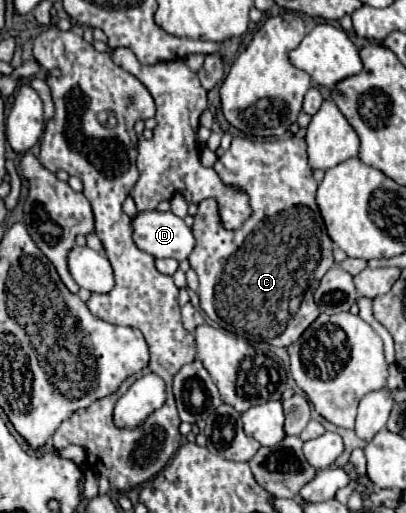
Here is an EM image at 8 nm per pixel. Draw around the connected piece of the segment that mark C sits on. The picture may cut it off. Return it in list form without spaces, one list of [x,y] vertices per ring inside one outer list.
[[[291,135],[289,139],[249,139],[235,137],[231,147],[215,161],[217,175],[227,187],[243,189],[249,195],[251,217],[239,229],[225,229],[219,217],[217,199],[199,203],[193,223],[197,245],[191,253],[191,269],[199,275],[201,309],[223,329],[249,339],[251,343],[269,343],[275,347],[289,347],[299,341],[301,333],[319,317],[313,293],[321,277],[335,265],[331,253],[321,251],[321,233],[325,231],[315,193],[317,181],[307,163],[307,143]]]

